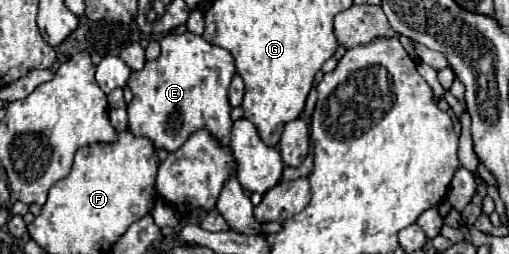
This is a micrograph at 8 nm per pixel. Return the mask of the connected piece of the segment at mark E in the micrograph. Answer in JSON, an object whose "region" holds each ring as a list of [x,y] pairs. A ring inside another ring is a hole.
{"region":[[[192,32],[168,34],[160,40],[162,52],[156,60],[148,60],[138,72],[128,78],[128,88],[134,98],[128,104],[128,130],[134,136],[148,138],[156,150],[176,152],[180,144],[198,130],[208,130],[222,148],[229,144],[228,124],[230,104],[228,86],[236,74],[234,58],[228,50],[206,42]],[[228,134],[228,135],[227,135]]]}

